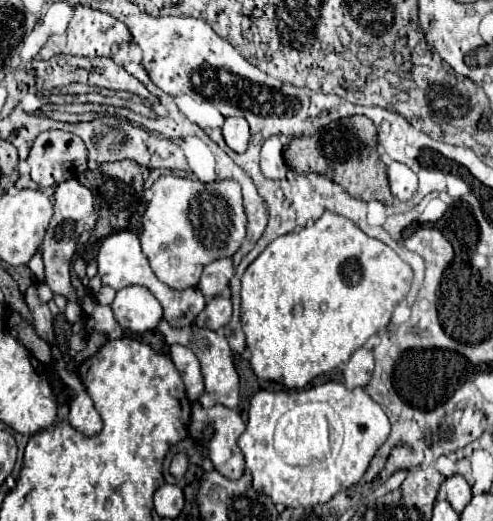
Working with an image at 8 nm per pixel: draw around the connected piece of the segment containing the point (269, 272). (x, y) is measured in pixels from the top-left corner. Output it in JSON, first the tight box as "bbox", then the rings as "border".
{"bbox":[241,212,413,389],"border":[[[325,212],[313,226],[307,226],[307,228],[303,228],[301,232],[291,232],[291,234],[285,234],[285,236],[279,236],[277,240],[273,240],[261,254],[259,254],[259,258],[245,270],[245,274],[243,274],[243,278],[241,278],[241,324],[243,332],[245,332],[245,336],[247,336],[247,348],[251,350],[251,368],[253,368],[253,372],[259,376],[259,378],[263,378],[263,380],[275,380],[275,382],[283,385],[286,389],[302,389],[315,376],[319,376],[319,374],[323,374],[323,372],[329,372],[329,370],[333,370],[333,368],[337,368],[341,362],[347,362],[349,358],[351,358],[351,354],[355,354],[355,350],[357,348],[367,348],[361,347],[375,332],[379,332],[379,330],[383,330],[387,324],[389,324],[389,320],[391,320],[391,314],[393,314],[393,310],[395,310],[395,306],[407,296],[407,292],[409,292],[409,284],[411,284],[411,278],[413,278],[413,270],[409,268],[409,264],[407,262],[403,262],[387,244],[383,244],[381,240],[377,240],[377,238],[371,238],[371,236],[367,236],[357,224],[353,224],[349,218],[345,218],[345,216],[337,216],[337,214],[333,214],[333,212]]]}

